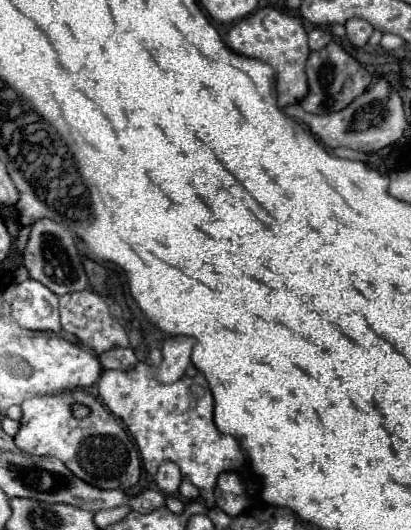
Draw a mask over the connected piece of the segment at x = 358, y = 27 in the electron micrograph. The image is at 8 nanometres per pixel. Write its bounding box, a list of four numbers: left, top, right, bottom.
[346,17,374,47]

